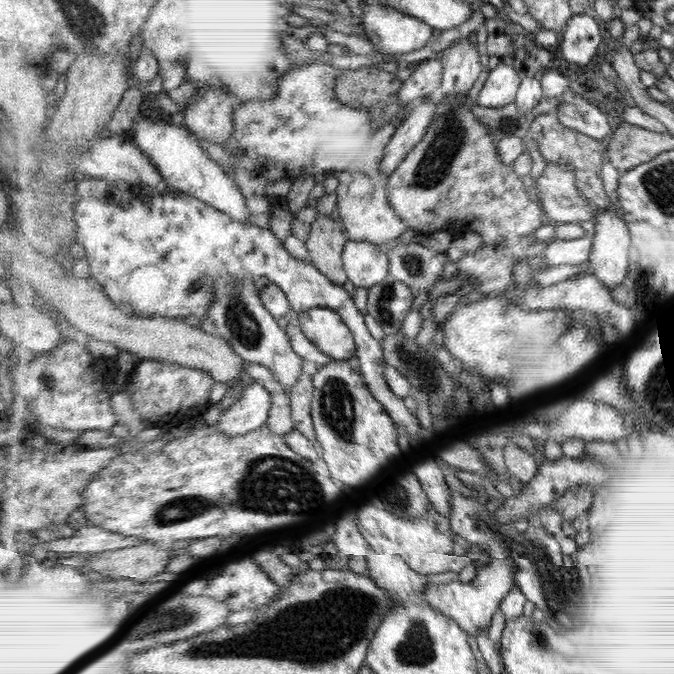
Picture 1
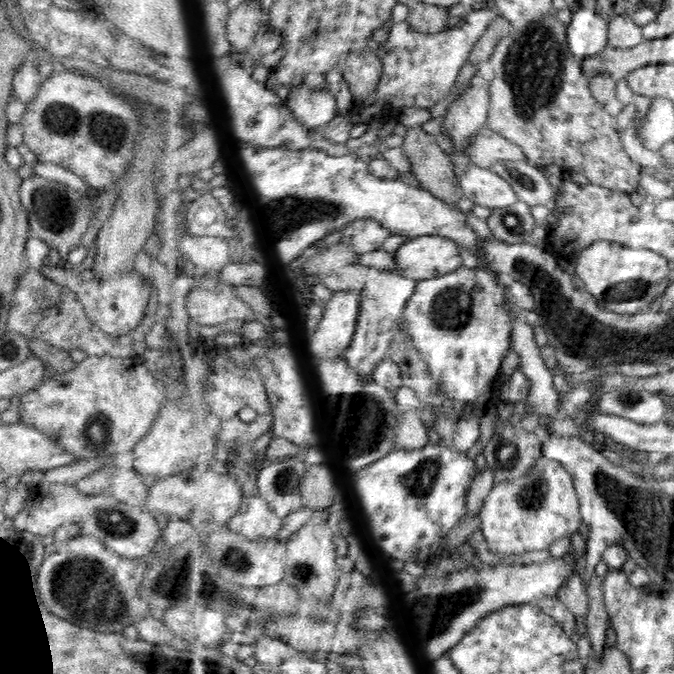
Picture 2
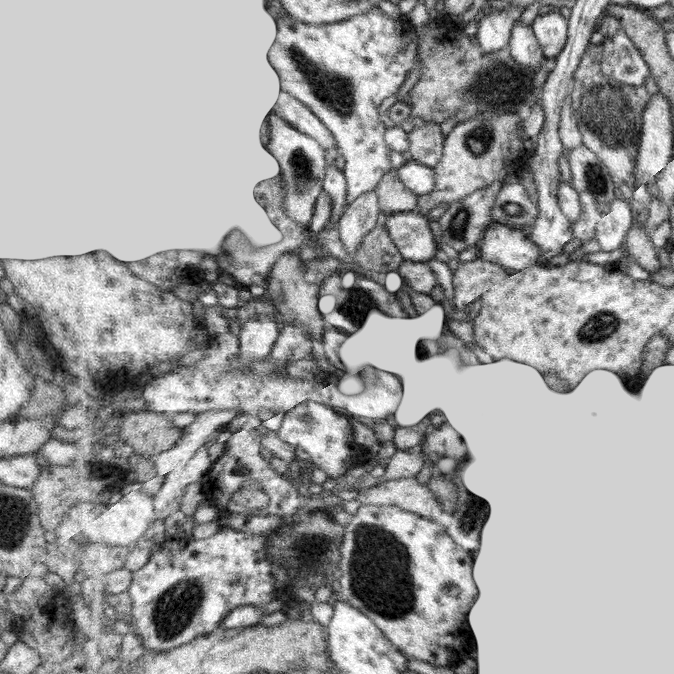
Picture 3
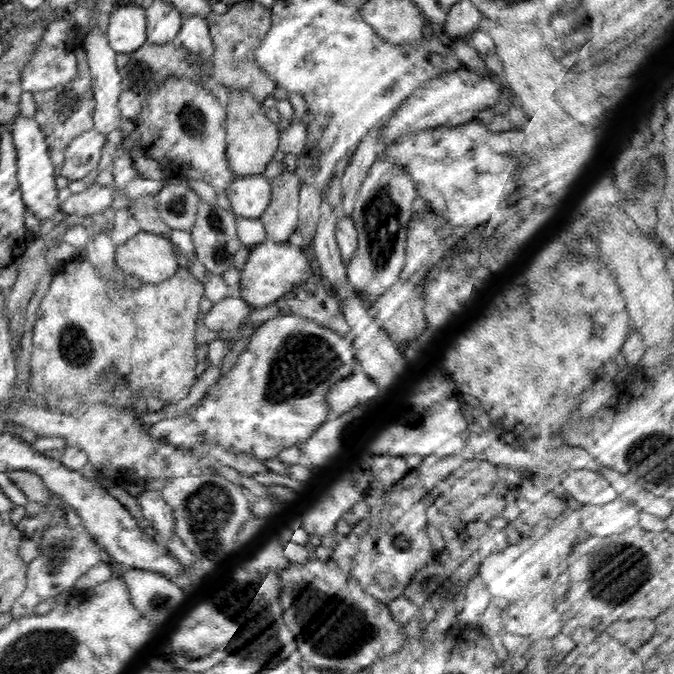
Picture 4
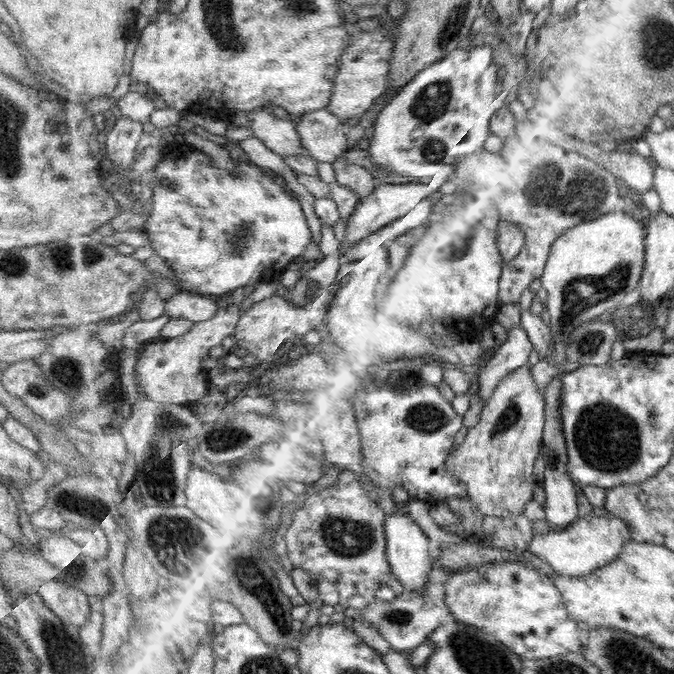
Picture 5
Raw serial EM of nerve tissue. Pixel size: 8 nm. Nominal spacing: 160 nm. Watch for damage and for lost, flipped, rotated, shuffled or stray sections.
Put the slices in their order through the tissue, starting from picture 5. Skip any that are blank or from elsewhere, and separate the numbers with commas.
5, 2, 1, 4, 3

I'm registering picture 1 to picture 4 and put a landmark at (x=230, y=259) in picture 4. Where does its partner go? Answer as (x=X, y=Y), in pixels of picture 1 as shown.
(x=380, y=323)

